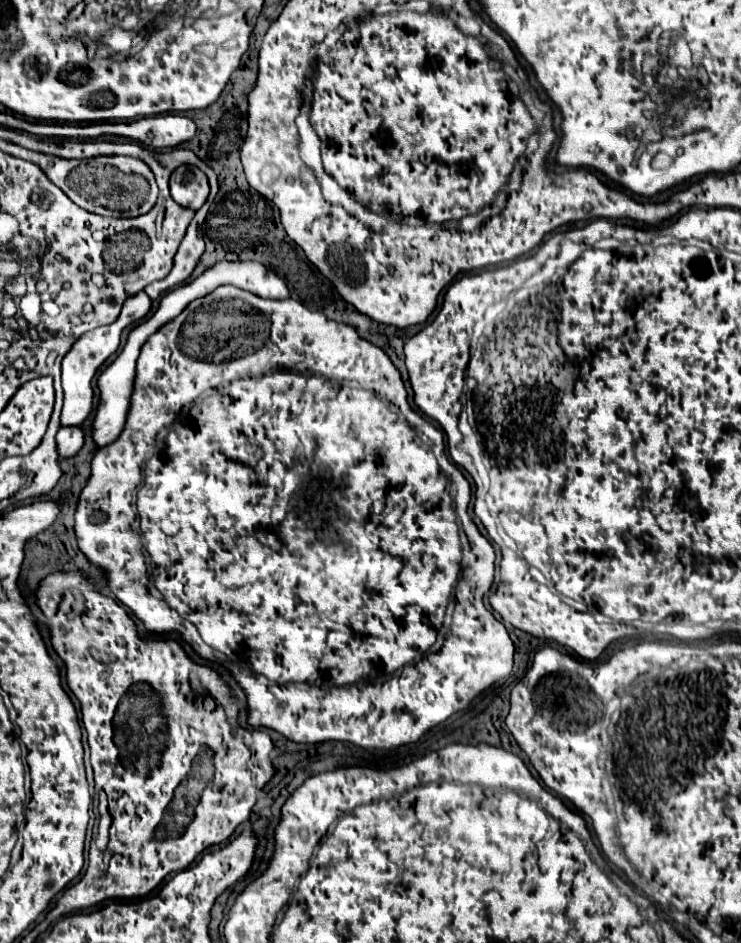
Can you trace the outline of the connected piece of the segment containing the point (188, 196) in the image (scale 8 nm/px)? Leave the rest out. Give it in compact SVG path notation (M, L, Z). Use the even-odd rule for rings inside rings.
M184 164L172 172L170 192L178 204L198 210L206 202L208 190L208 176L198 166Z

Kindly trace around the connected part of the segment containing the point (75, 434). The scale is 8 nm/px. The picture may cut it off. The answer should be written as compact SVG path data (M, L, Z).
M80 426L60 428L58 434L56 434L56 442L58 442L60 458L74 456L82 448L82 444L84 444L84 430Z

